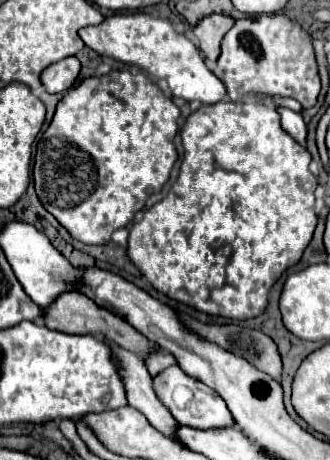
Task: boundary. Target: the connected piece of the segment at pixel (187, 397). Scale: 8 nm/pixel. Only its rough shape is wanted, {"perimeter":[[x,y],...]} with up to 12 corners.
{"perimeter":[[178,364],[152,376],[178,424],[232,426],[224,400]]}

